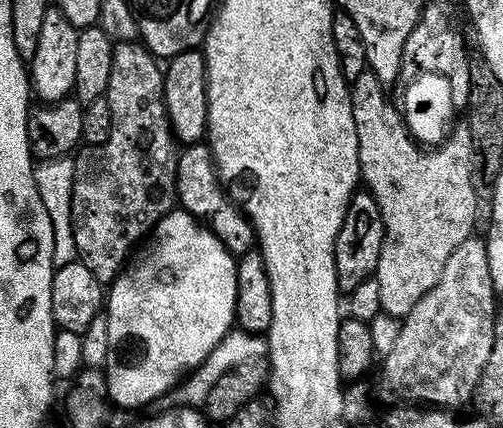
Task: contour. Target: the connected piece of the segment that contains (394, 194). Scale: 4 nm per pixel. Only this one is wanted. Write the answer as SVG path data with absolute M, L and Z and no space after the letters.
M371 70L359 73L351 80L349 96L351 113L355 113L355 133L359 137L361 179L370 195L377 198L379 213L383 217L385 236L379 253L375 278L379 281L379 301L386 315L404 317L412 306L435 285L443 272L447 257L463 241L474 234L473 222L477 219L479 200L471 185L471 133L468 126L454 126L451 134L436 149L426 149L418 144L405 127L402 112L385 96L386 88Z

